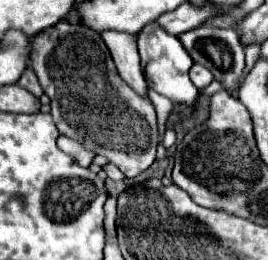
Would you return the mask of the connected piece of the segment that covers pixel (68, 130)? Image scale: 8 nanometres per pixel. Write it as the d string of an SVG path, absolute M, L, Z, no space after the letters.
M61 21L33 37L31 67L51 99L51 115L61 135L107 157L127 177L137 177L153 161L159 145L155 107L121 81L101 35L81 23Z

